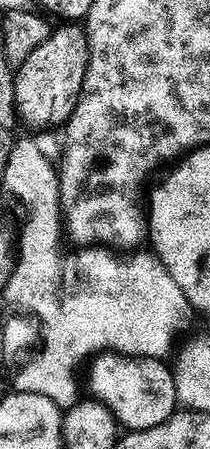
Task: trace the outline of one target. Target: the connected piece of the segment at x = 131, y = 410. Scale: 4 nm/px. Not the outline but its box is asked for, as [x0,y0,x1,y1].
[87,352,178,431]

